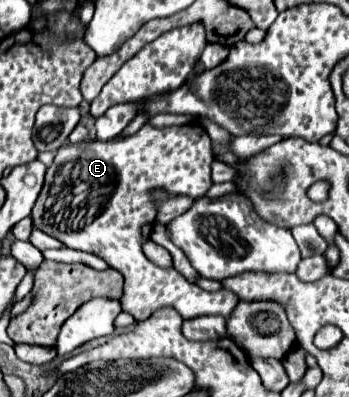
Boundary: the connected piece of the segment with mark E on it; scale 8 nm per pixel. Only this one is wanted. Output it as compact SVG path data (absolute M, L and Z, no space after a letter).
M198 122L170 128L142 126L128 138L68 144L60 148L54 164L46 170L44 188L30 214L36 228L60 240L64 246L92 252L104 258L110 268L120 270L126 280L120 302L124 312L130 312L136 320L146 320L162 306L176 308L182 318L206 314L228 318L240 302L240 298L226 288L206 292L188 282L174 268L158 268L142 252L142 244L154 222L154 204L150 200L152 188L198 198L212 186L212 142L206 130L198 126Z

